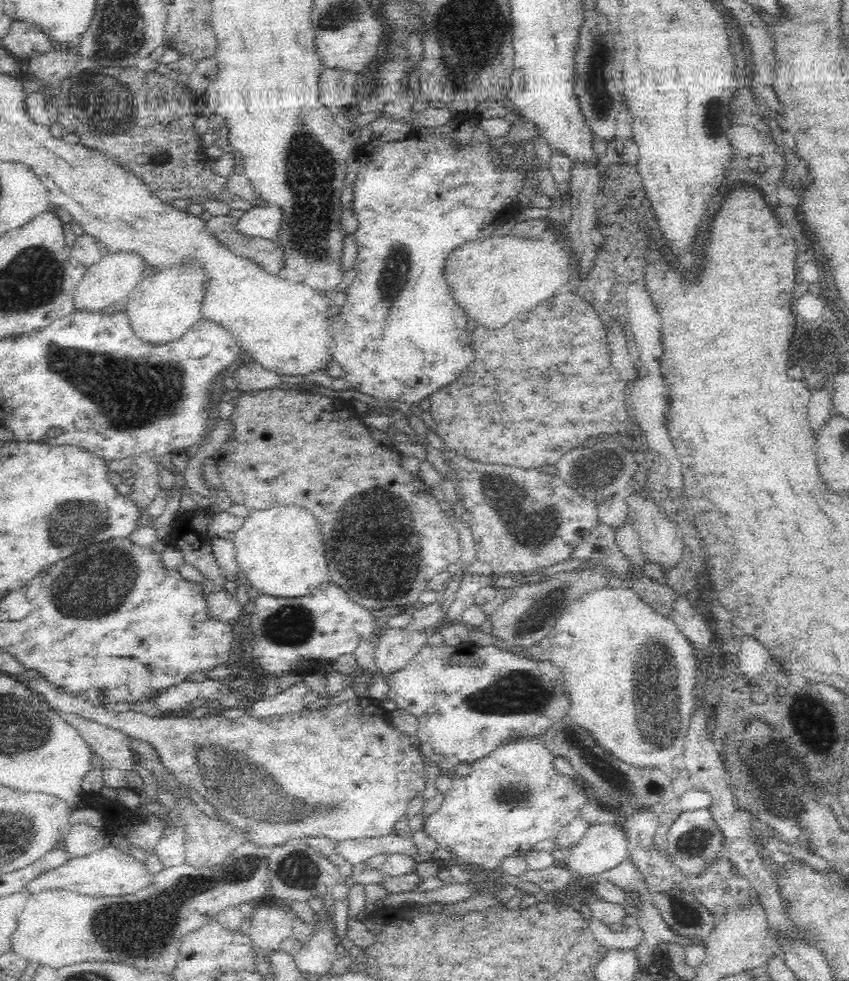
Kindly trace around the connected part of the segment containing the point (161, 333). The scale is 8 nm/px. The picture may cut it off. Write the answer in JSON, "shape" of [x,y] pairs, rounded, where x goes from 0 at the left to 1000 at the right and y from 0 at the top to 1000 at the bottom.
{"shape":[[[233,264],[212,266],[212,269],[198,273],[185,273],[184,279],[172,281],[148,303],[150,321],[160,341],[181,351],[205,348],[205,345],[214,343],[226,334],[229,328],[239,324],[237,314],[245,290],[241,270]]]}

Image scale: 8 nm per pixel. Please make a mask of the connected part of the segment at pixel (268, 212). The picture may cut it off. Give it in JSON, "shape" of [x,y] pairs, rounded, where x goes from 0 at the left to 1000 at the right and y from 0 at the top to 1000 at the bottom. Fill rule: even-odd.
{"shape":[[[307,207],[289,216],[278,228],[285,238],[294,242],[326,245],[335,216],[330,210]]]}

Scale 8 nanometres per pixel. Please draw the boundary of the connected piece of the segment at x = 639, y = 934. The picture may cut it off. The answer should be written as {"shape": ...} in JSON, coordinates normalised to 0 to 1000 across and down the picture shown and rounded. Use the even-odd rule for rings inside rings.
{"shape":[[[700,935],[691,938],[695,948],[711,968],[744,968],[756,960],[759,947],[754,943],[735,943],[733,948],[721,950],[716,943],[704,940]]]}

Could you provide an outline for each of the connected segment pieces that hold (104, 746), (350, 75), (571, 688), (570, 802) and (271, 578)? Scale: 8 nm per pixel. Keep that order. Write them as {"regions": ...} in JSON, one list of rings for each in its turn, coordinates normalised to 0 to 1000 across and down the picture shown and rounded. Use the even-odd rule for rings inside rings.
{"regions":[[[[57,719],[54,721],[64,728],[67,728],[75,736],[86,740],[99,751],[107,765],[118,771],[121,785],[139,785],[141,787],[158,787],[160,785],[160,777],[158,777],[158,771],[155,771],[155,765],[153,765],[154,751],[148,749],[148,747],[134,741],[104,734],[97,729],[87,728],[82,725],[67,725],[58,722]]],[[[380,70],[376,82],[377,104],[393,114],[418,104],[417,84],[422,77],[418,73],[403,70]]],[[[721,591],[669,616],[644,651],[650,663],[648,673],[660,685],[670,716],[668,729],[681,740],[697,747],[713,765],[743,781],[775,781],[789,775],[799,779],[799,769],[803,772],[806,768],[817,719],[815,705],[820,700],[823,671],[821,662],[793,631],[776,626],[746,599]]],[[[622,750],[610,751],[610,753],[604,753],[601,756],[588,758],[581,767],[577,767],[576,771],[568,773],[567,775],[561,775],[556,779],[555,786],[550,788],[549,791],[534,792],[532,798],[529,805],[523,809],[524,813],[521,817],[519,823],[514,826],[514,828],[509,828],[508,830],[503,830],[501,835],[501,839],[498,840],[498,846],[510,854],[517,863],[525,864],[525,866],[530,866],[537,875],[542,875],[544,881],[549,881],[557,883],[557,885],[565,884],[564,891],[574,892],[574,895],[577,895],[578,889],[584,889],[584,887],[589,886],[589,880],[594,875],[598,873],[611,873],[617,871],[620,867],[624,866],[624,864],[629,863],[633,858],[643,855],[653,854],[654,850],[663,843],[667,842],[670,838],[674,838],[676,834],[681,833],[683,830],[683,826],[694,818],[693,812],[688,809],[687,801],[688,799],[681,794],[670,791],[662,790],[661,787],[657,787],[653,784],[651,778],[654,775],[653,769],[634,753],[634,750]]],[[[325,515],[313,520],[294,520],[274,548],[277,570],[286,592],[310,606],[332,610],[363,608],[378,593],[386,592],[386,576],[382,567],[382,545],[365,520],[349,515]]]]}

